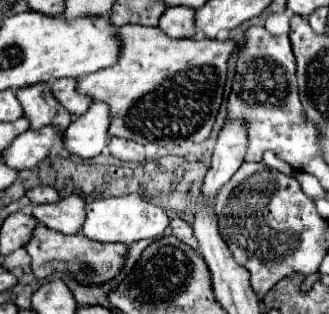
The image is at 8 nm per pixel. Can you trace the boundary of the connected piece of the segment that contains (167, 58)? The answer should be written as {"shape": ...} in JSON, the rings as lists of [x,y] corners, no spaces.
{"shape":[[[129,24],[119,28],[119,38],[123,42],[121,58],[115,66],[97,70],[79,78],[77,90],[89,94],[95,100],[107,102],[111,106],[111,136],[121,136],[135,140],[139,144],[149,144],[155,140],[177,140],[189,138],[193,142],[203,142],[209,138],[215,124],[219,106],[223,102],[223,90],[229,70],[229,58],[239,48],[235,40],[213,40],[213,38],[171,38],[159,28]]]}

